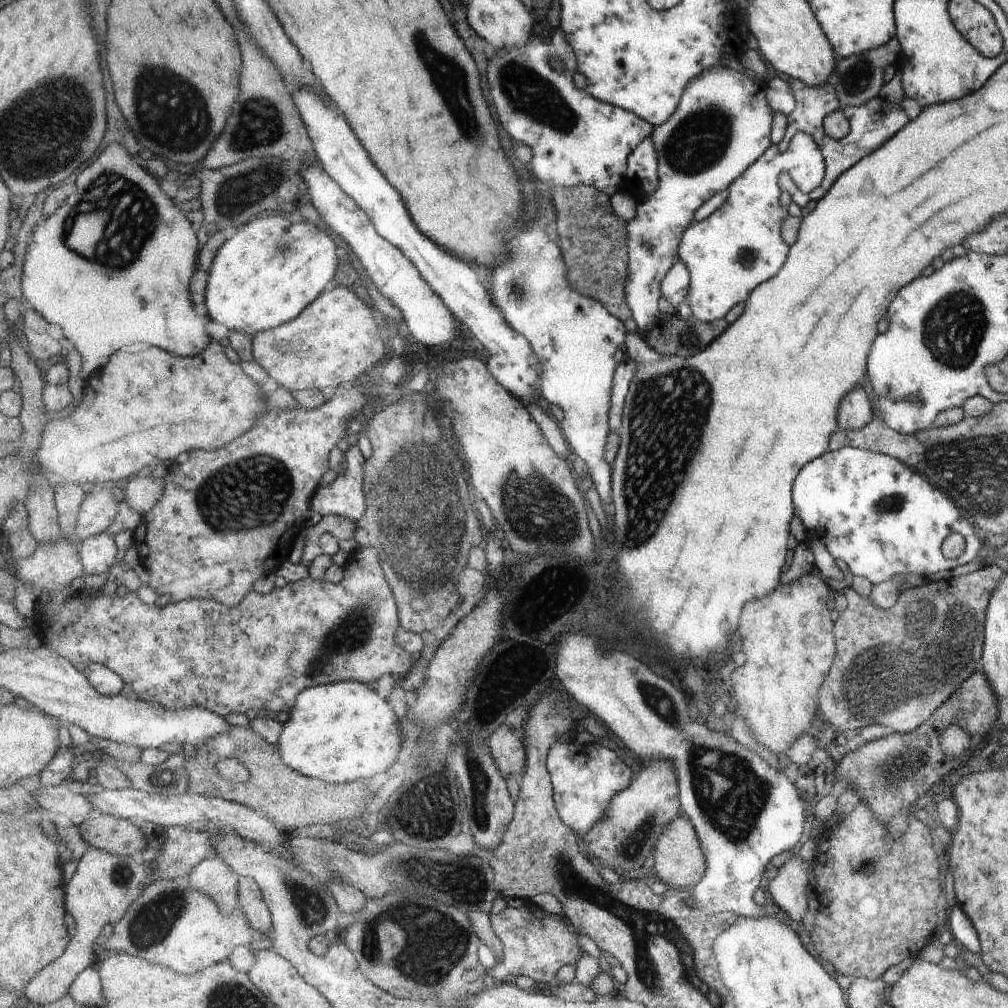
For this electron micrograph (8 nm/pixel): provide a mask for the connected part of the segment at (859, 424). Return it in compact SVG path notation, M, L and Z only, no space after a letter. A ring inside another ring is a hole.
M856 387L843 399L837 414L837 423L845 431L860 430L873 419L873 408L863 387Z

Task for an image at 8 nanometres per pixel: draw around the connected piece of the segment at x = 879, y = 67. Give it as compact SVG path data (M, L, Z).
M894 36L886 44L846 58L838 58L834 72L829 76L829 84L834 87L838 100L845 107L859 107L879 96L884 85L884 70L888 65L895 64L901 55L901 46Z

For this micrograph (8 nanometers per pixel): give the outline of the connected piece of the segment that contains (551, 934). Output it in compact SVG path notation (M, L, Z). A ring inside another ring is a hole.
M533 903L523 907L508 907L501 913L492 914L494 930L505 944L505 959L489 971L490 976L498 983L506 983L520 975L541 984L552 983L564 966L576 965L583 954L578 938L568 930L566 921L565 915L546 912Z

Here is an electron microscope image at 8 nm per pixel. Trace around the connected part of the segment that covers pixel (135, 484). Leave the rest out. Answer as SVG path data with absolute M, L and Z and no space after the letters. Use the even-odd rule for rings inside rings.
M150 475L134 476L123 485L129 506L142 516L152 512L165 493L164 478L152 478Z

